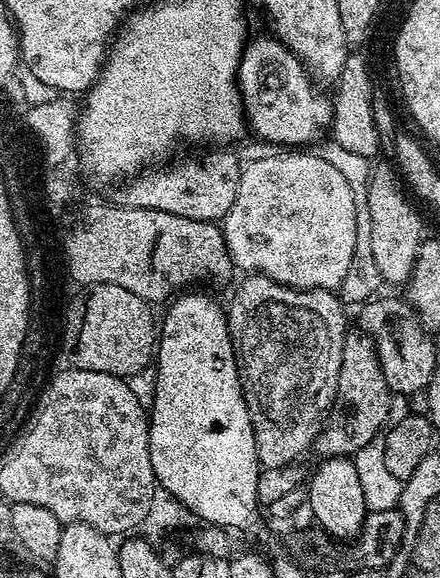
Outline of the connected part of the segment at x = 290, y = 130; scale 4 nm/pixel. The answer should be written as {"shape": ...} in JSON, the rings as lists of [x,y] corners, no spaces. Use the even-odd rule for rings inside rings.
{"shape":[[[278,39],[255,40],[246,45],[245,55],[241,61],[241,76],[244,81],[251,80],[242,85],[243,102],[246,115],[249,117],[249,128],[256,132],[263,140],[275,144],[271,146],[311,146],[322,132],[328,131],[332,117],[332,101],[323,96],[318,96],[311,89],[312,79],[308,76],[299,59],[291,53],[286,45]]]}

